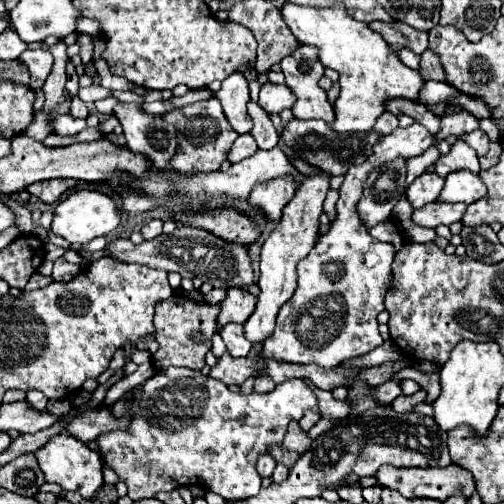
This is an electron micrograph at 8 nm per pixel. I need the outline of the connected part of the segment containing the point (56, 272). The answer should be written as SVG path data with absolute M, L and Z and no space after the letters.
M60 257L54 262L51 277L54 278L54 281L67 282L73 279L80 271L78 265L69 263L63 257Z

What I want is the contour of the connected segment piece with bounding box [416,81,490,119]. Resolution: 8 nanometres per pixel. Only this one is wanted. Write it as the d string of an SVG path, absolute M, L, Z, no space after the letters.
M426 81L422 91L418 93L418 103L426 105L428 111L432 111L438 117L446 115L448 107L462 107L464 111L472 113L474 117L482 119L482 117L490 117L490 111L486 109L486 105L482 105L482 101L474 101L472 97L466 97L462 93L458 93L456 89L450 89L450 85L442 83L442 81Z

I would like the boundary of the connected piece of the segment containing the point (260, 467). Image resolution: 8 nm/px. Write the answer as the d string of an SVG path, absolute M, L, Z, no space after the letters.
M264 453L264 455L260 455L260 457L258 457L256 471L260 473L260 477L272 477L274 467L276 467L276 461L274 461L268 453Z

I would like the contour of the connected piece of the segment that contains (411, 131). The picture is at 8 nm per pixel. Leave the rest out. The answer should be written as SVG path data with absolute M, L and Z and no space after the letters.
M418 123L406 129L398 127L390 135L382 137L378 149L374 149L374 155L366 163L348 169L340 187L340 199L336 203L336 219L330 223L328 233L318 237L318 243L310 255L298 263L298 287L292 299L282 305L274 335L264 341L264 357L288 363L316 363L332 369L348 359L362 357L384 343L378 333L376 317L384 311L394 247L374 239L368 229L362 227L356 205L362 197L364 181L372 169L384 165L386 161L394 161L398 155L422 155L432 143L432 133Z

